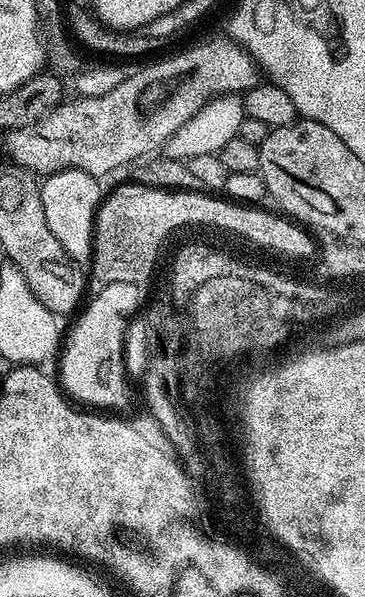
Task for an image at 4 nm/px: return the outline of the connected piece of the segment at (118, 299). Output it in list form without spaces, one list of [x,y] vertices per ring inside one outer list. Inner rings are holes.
[[[135,282],[99,287],[92,303],[79,311],[80,319],[73,324],[72,335],[69,338],[67,335],[66,345],[58,358],[59,381],[77,403],[85,402],[80,404],[88,408],[123,404],[124,378],[126,379],[125,333],[130,319],[141,309],[140,290],[141,287]]]

